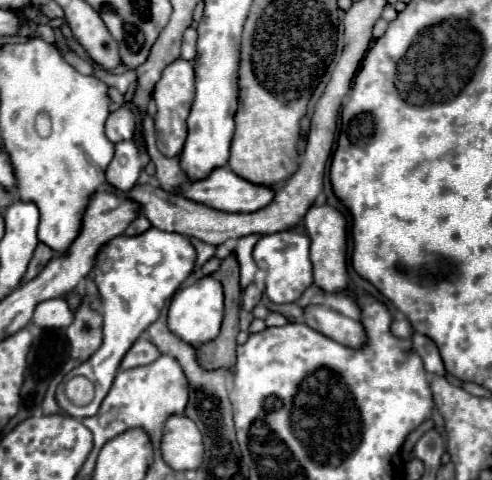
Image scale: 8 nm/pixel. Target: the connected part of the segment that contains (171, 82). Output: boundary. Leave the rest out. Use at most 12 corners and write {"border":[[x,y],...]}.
{"border":[[172,61],[154,87],[156,143],[180,155],[194,101],[194,67]]}

